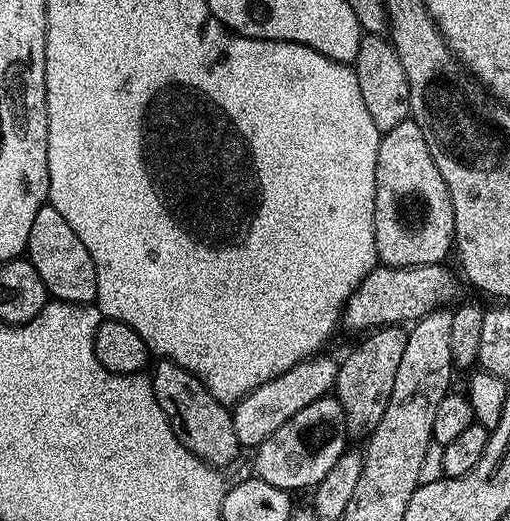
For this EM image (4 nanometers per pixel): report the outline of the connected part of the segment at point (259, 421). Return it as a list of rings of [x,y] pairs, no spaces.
[[[322,357],[305,358],[303,362],[288,368],[288,372],[268,380],[268,384],[260,384],[260,388],[246,394],[236,403],[232,410],[234,427],[239,443],[243,447],[258,447],[261,442],[268,440],[268,436],[272,436],[272,432],[276,432],[276,428],[280,428],[280,424],[292,420],[292,416],[300,412],[300,408],[308,408],[312,400],[325,398],[333,391],[338,375],[338,362]]]

